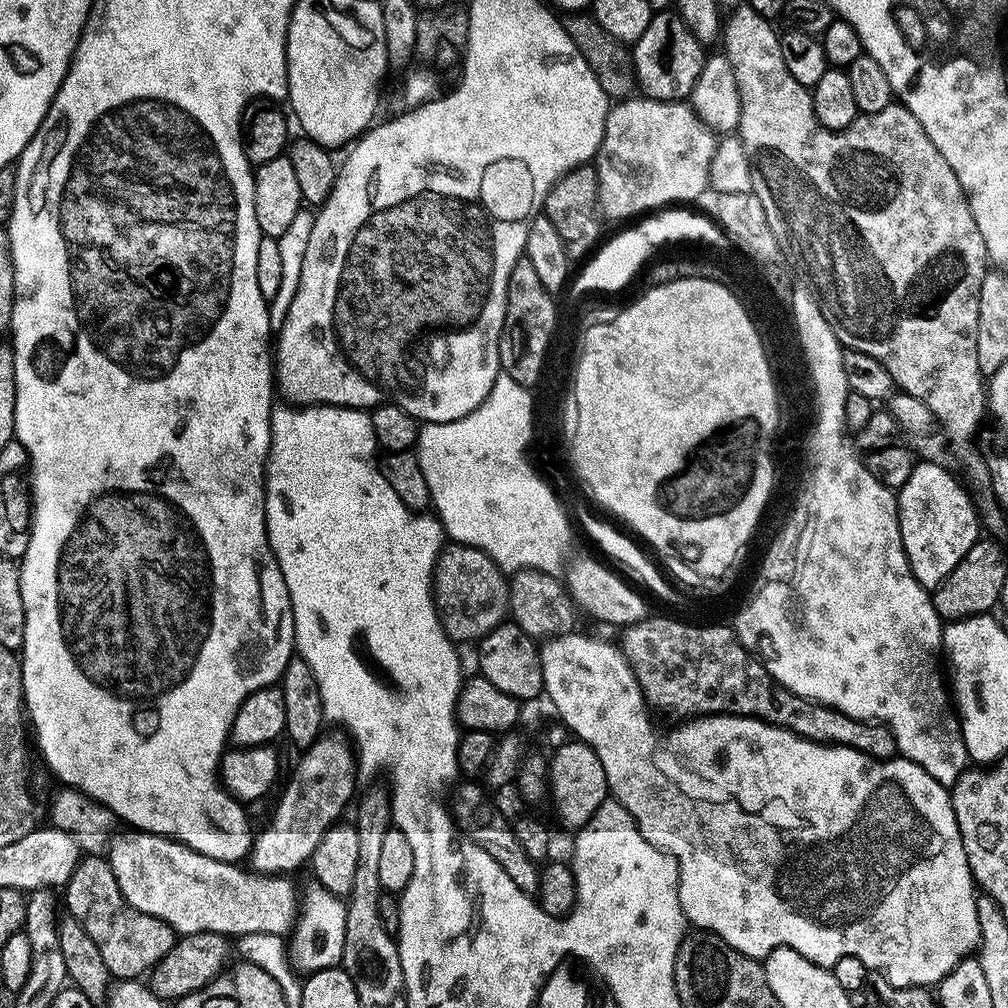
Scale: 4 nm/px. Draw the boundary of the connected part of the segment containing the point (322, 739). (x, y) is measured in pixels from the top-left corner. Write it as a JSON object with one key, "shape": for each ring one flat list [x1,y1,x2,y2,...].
{"shape":[[325,731,319,735,310,747,303,749,299,753,300,761,296,764,296,769,292,772,292,781,284,788,284,793,280,796,280,801,276,804,276,809,272,812,272,817,268,820,268,825,257,834,256,840,250,844,251,866,260,874,292,874,295,868,300,868,309,863,326,830,341,819,344,807,348,803,353,803,352,790,358,781,358,765,354,744,343,731]]}

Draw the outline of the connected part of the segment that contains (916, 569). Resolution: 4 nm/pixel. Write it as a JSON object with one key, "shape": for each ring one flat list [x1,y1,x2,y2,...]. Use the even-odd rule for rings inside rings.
{"shape":[[916,462,910,478,898,490,898,518,902,546,914,578,926,589,934,590,962,562,966,550,981,539,982,525,969,489,948,473,942,464]]}

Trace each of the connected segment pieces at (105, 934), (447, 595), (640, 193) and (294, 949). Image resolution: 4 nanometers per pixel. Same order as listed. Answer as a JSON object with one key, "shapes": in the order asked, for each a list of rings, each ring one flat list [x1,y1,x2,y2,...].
{"shapes":[[[85,855,63,892,64,900,68,903,67,915,74,917,82,930,90,934,90,942,98,946,98,951,102,953,102,962,106,962,109,977,116,980,143,977,151,973,154,965,176,945,178,935,170,925,127,904,114,870,103,855]],[[449,543,436,560,432,583,444,633,454,642,461,642,460,640,479,642,499,624,505,623,509,615,509,577,501,572,500,567,486,552,474,546]],[[625,98,609,107,600,151,594,157,594,167,598,174,599,209,607,219,609,216,612,220,624,220,627,216,639,217,669,206,680,206,688,202,684,200,698,199,710,188,708,175,718,143,717,133,707,128,687,103,636,99]],[[309,884,305,894,303,891,301,895,301,906,287,943,290,965,304,976,322,969,337,967,341,963,347,916,347,905,341,897,330,894,320,884]]]}

